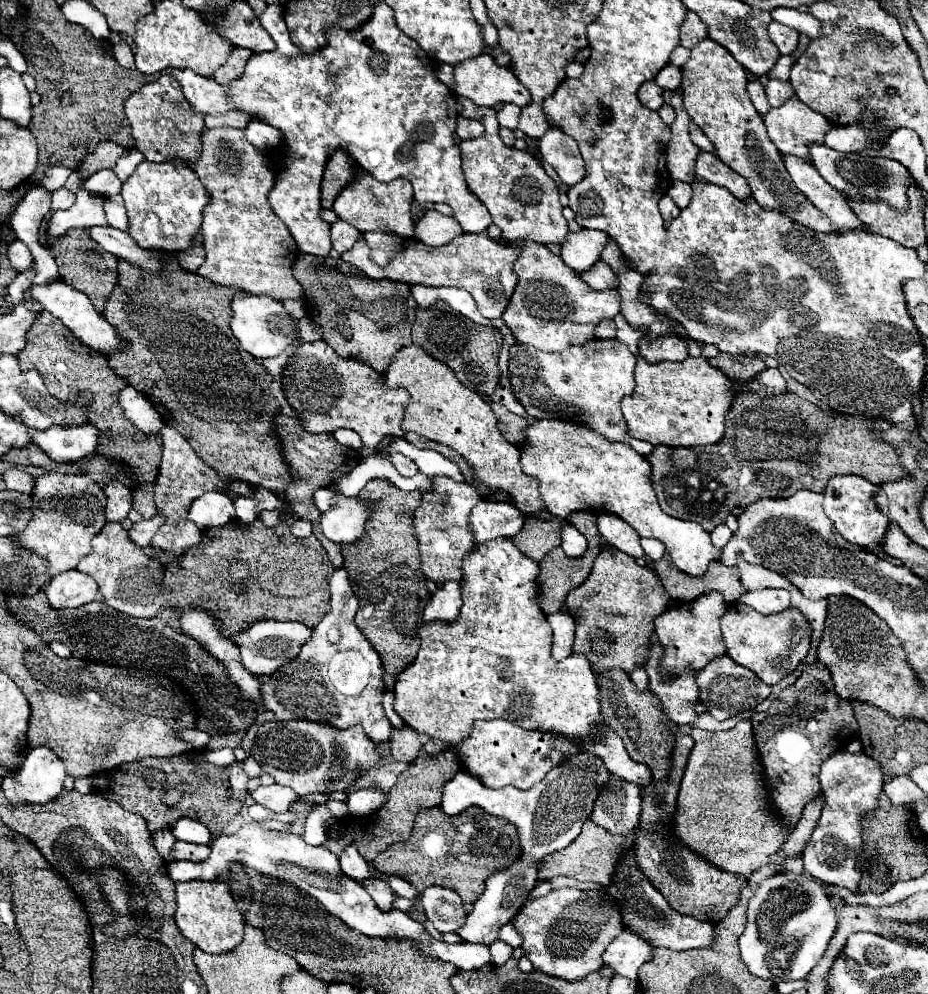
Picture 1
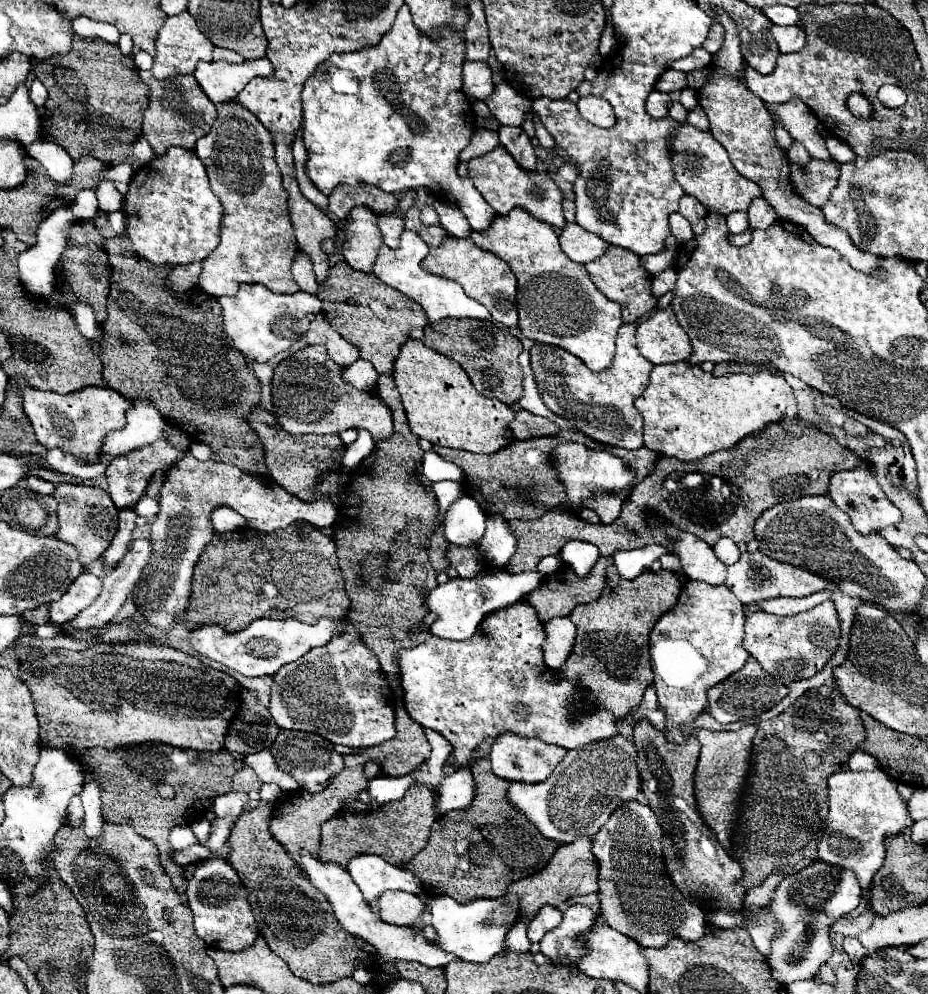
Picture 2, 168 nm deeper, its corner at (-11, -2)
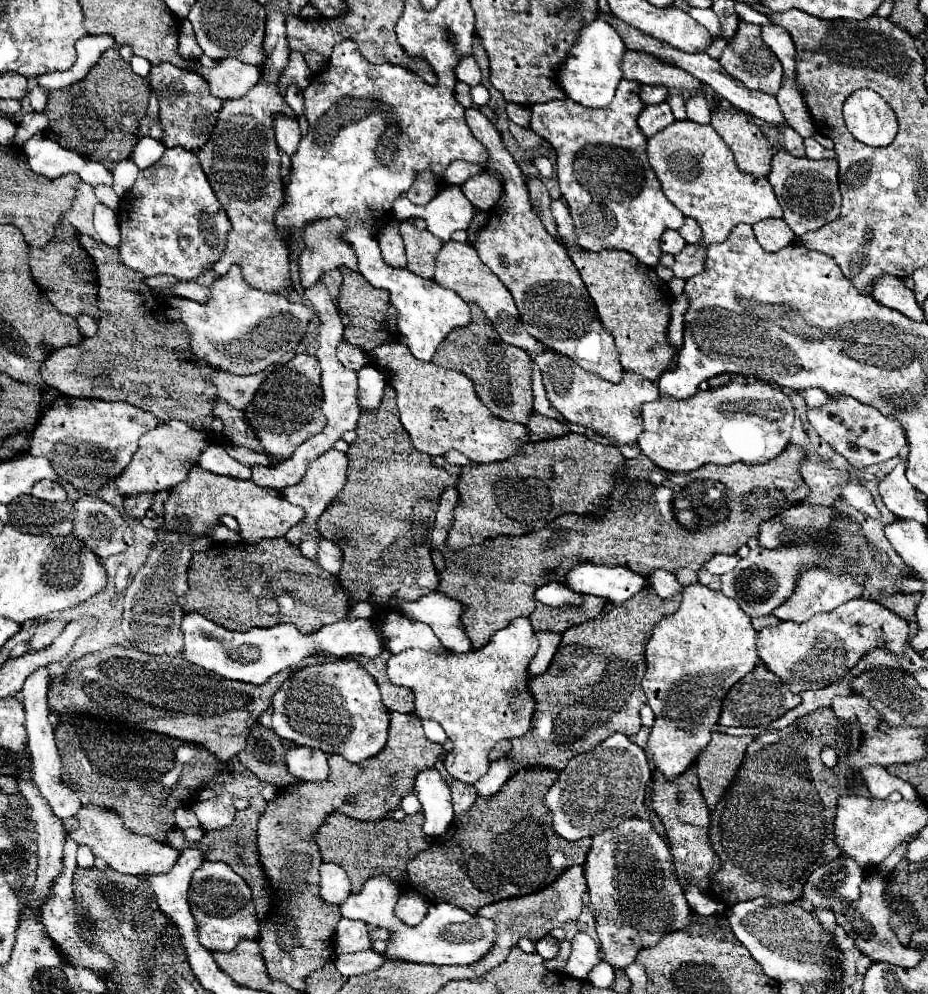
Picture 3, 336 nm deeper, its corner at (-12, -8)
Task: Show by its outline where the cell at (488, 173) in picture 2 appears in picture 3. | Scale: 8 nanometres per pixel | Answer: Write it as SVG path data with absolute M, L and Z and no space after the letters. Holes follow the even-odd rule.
M483 171L477 177L471 177L469 181L465 181L461 189L465 197L473 203L473 207L489 211L499 201L503 193L503 183L497 181L497 177L491 175L489 171Z

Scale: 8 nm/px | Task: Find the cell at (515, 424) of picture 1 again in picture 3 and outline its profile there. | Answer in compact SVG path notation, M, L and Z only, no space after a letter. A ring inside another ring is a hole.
M539 413L531 415L531 419L527 423L527 429L529 429L529 441L555 439L555 437L561 437L561 435L569 433L569 429L567 429L565 423L549 419L549 417L543 417Z

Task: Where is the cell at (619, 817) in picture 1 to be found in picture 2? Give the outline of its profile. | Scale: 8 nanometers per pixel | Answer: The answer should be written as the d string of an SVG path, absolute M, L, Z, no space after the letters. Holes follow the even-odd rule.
M628 801L624 807L618 807L606 825L592 837L592 853L598 861L598 911L608 927L620 931L626 937L632 937L640 947L664 947L672 937L696 941L704 935L706 919L702 917L702 909L690 903L668 877L662 853L662 827L648 805Z

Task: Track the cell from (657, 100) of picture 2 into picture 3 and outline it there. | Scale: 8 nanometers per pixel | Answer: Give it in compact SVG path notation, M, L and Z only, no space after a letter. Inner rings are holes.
M657 103L657 105L645 105L641 115L639 115L639 129L643 131L645 137L653 137L667 125L675 121L671 109L667 103Z

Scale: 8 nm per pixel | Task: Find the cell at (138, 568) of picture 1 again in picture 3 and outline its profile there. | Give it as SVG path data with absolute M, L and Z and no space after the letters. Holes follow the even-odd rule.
M141 493L141 495L133 495L133 497L125 497L125 513L133 519L143 519L147 509L151 507L153 495L151 493Z

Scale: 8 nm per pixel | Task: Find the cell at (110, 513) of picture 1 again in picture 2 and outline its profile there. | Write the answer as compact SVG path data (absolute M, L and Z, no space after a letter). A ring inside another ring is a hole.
M170 427L170 431L166 431L166 435L158 441L154 441L152 445L146 447L138 447L128 451L128 455L118 455L110 461L110 465L106 467L106 483L108 483L108 495L112 497L114 505L118 509L124 507L132 507L138 503L138 499L144 495L144 489L150 481L150 477L154 475L154 471L168 471L172 469L182 455L188 451L190 447L190 439L188 433L182 427Z

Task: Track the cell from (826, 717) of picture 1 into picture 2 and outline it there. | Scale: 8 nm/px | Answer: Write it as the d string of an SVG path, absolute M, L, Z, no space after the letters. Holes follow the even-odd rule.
M824 685L824 687L820 687L820 689L812 689L812 691L808 691L808 693L804 693L794 705L790 705L784 713L780 713L778 717L774 717L774 719L770 719L770 721L762 721L760 725L758 725L758 733L756 733L756 737L752 739L752 757L750 757L750 769L748 769L748 777L746 777L746 783L744 783L744 787L742 787L742 793L740 793L740 801L738 801L738 809L736 809L736 827L734 827L734 831L732 831L732 853L730 853L730 857L734 859L734 861L738 861L740 863L740 867L742 867L742 871L744 871L744 875L742 875L742 879L740 879L740 883L742 883L742 887L748 891L748 889L752 889L752 887L756 887L756 885L762 885L762 881L768 877L768 875L772 875L772 873L780 873L780 875L794 875L794 873L798 873L798 871L802 871L804 867L808 867L808 865L812 865L816 859L818 859L818 843L820 843L820 839L822 839L822 835L824 835L824 831L826 831L826 817L828 817L828 777L832 775L832 773L838 773L838 771L848 771L848 759L850 759L850 755L856 751L856 747L860 745L864 741L864 725L862 725L862 719L860 719L860 711L858 709L852 709L848 703L846 703L846 699L838 693L838 691L834 691L830 685ZM832 719L840 719L840 725L838 727L832 727L830 725L830 721Z

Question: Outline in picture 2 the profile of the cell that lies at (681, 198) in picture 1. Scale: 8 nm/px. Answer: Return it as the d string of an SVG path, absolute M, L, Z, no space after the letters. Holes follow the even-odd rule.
M684 195L684 197L680 199L680 215L690 221L694 235L700 235L700 233L704 231L704 227L706 227L706 225L704 225L706 213L708 213L708 211L704 211L704 207L700 207L700 203L696 203L696 199L692 199L692 197L688 197L688 195Z

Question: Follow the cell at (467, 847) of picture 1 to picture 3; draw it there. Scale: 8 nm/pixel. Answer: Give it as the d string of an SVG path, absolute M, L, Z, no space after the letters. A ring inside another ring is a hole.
M557 769L519 771L493 797L477 795L473 807L457 815L449 831L431 849L409 861L407 871L415 891L431 903L449 901L477 913L493 901L545 889L571 865L583 865L591 849L591 837L565 841L553 831L551 815L543 805L543 795L557 775Z

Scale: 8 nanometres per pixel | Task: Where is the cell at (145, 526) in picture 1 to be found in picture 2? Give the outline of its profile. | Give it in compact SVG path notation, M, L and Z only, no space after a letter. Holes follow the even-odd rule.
M138 539L134 541L132 549L124 555L124 559L106 573L104 577L104 587L100 591L100 595L96 597L96 601L86 607L84 611L80 611L72 621L66 623L66 629L92 629L92 627L104 627L112 621L112 617L120 611L120 607L124 605L126 597L132 593L134 585L136 585L136 579L140 579L140 571L144 569L144 565L148 563L148 559L152 557L152 545L150 545L150 539Z

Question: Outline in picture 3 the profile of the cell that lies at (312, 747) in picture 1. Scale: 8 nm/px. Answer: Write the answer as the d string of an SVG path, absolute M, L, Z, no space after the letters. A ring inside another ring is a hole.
M293 745L285 753L287 769L299 781L325 781L329 775L327 755L321 749L309 749L301 745Z

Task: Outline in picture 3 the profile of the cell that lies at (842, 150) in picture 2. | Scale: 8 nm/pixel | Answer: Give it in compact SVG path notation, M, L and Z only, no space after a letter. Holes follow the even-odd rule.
M813 137L805 139L805 155L809 159L835 159L833 149L823 149Z

